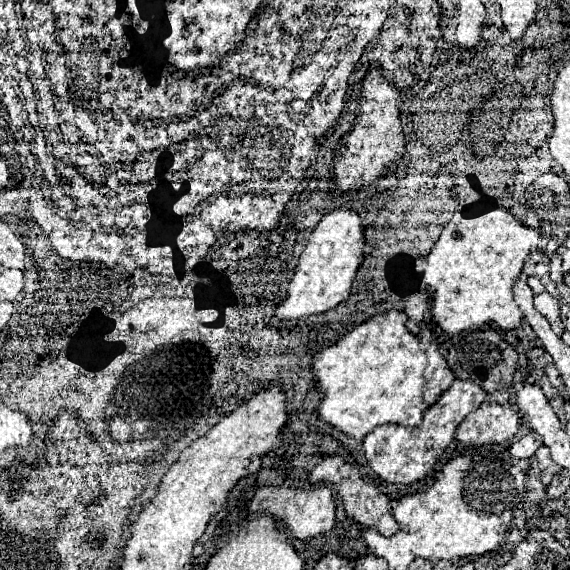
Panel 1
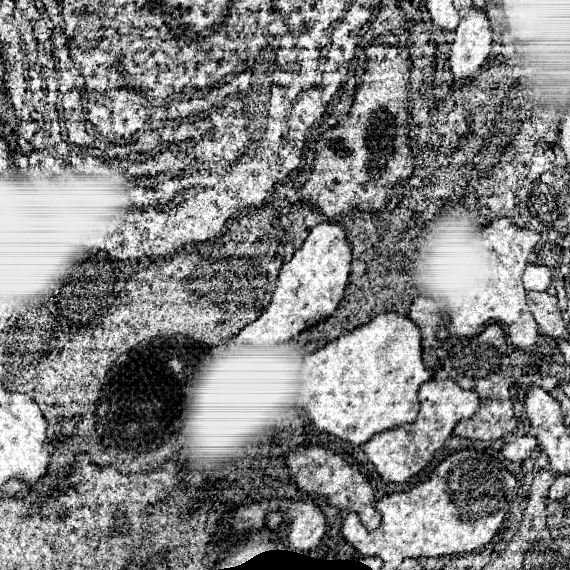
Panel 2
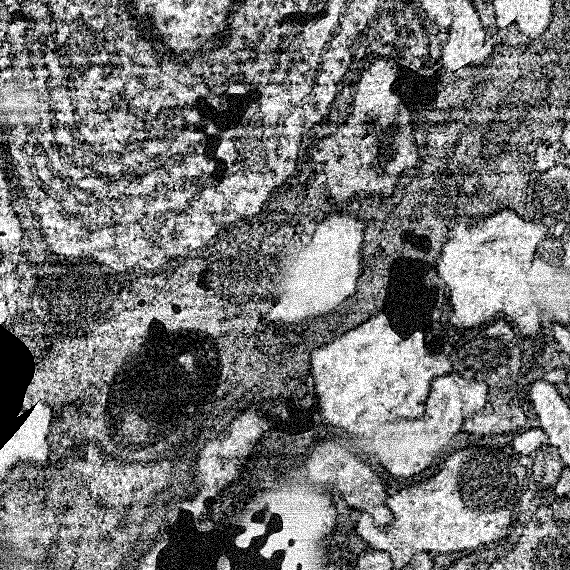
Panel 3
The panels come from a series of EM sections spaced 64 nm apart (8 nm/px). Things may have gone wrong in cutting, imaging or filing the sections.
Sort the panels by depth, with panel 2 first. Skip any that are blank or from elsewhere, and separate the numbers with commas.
2, 3, 1

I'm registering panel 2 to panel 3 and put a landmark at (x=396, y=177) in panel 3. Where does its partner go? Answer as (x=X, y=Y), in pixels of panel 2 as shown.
(x=389, y=183)

